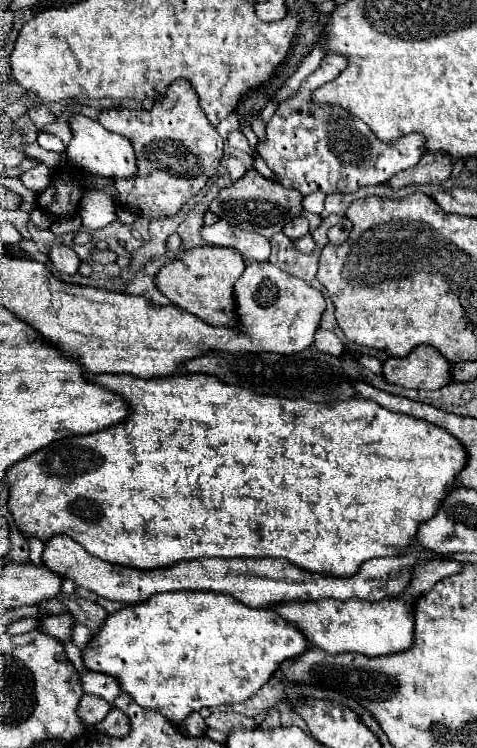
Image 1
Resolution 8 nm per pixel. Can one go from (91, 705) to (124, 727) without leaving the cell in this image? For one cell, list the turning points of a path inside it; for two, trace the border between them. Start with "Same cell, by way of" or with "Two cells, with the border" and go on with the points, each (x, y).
Two cells, with the border (94, 729), (96, 727), (96, 724), (98, 724), (98, 722), (102, 722), (102, 720), (104, 720), (104, 718), (106, 718), (106, 716), (115, 707)

